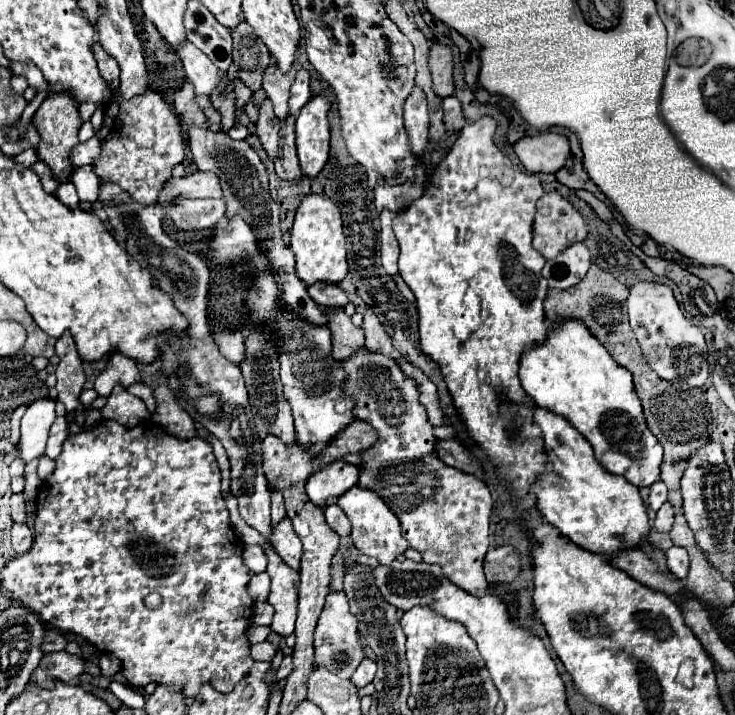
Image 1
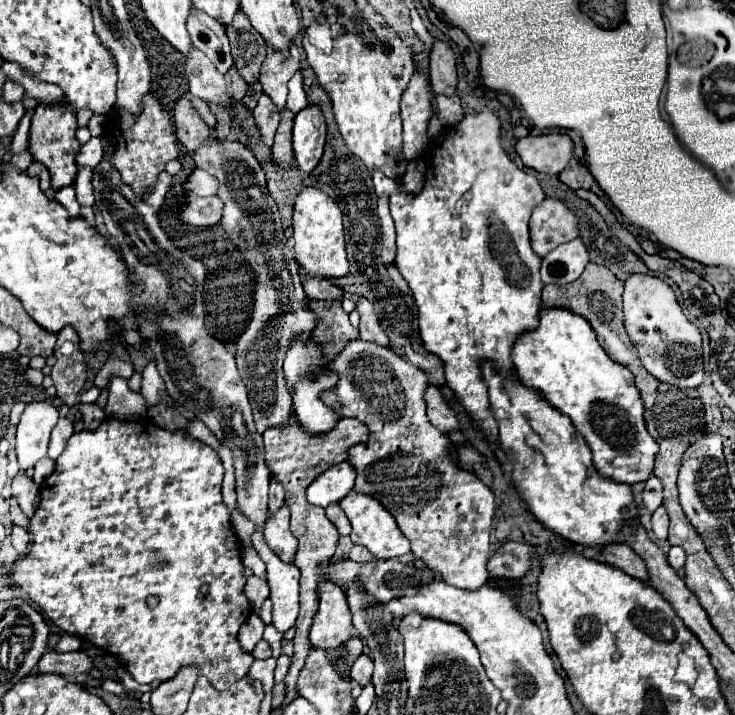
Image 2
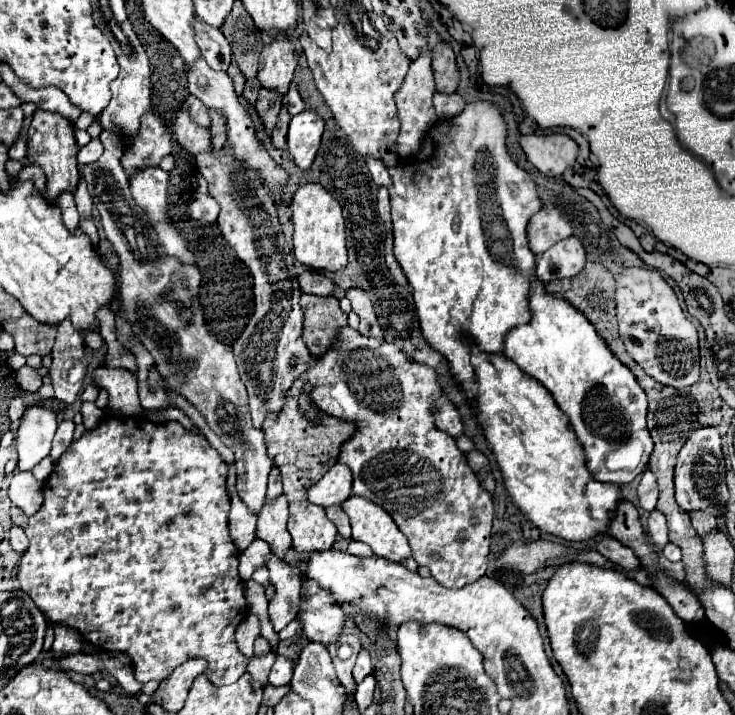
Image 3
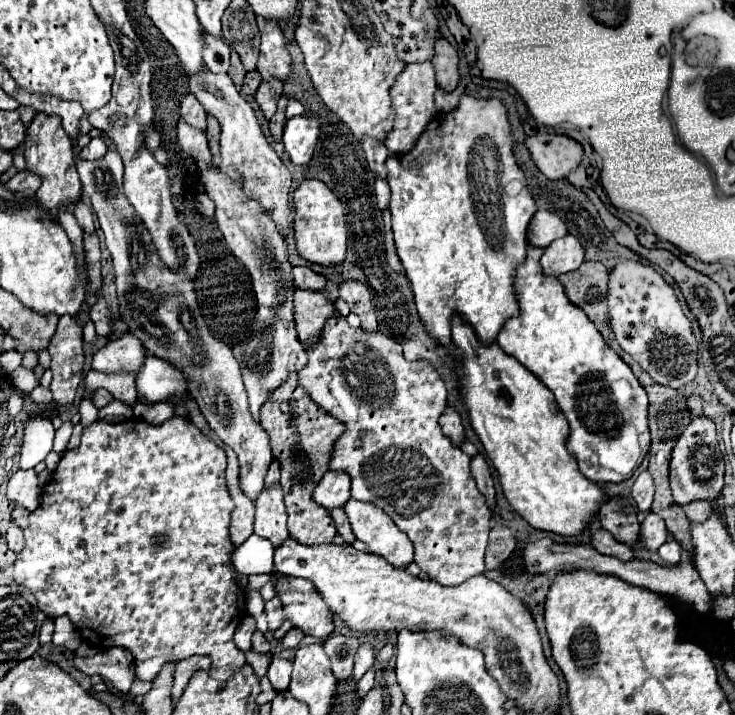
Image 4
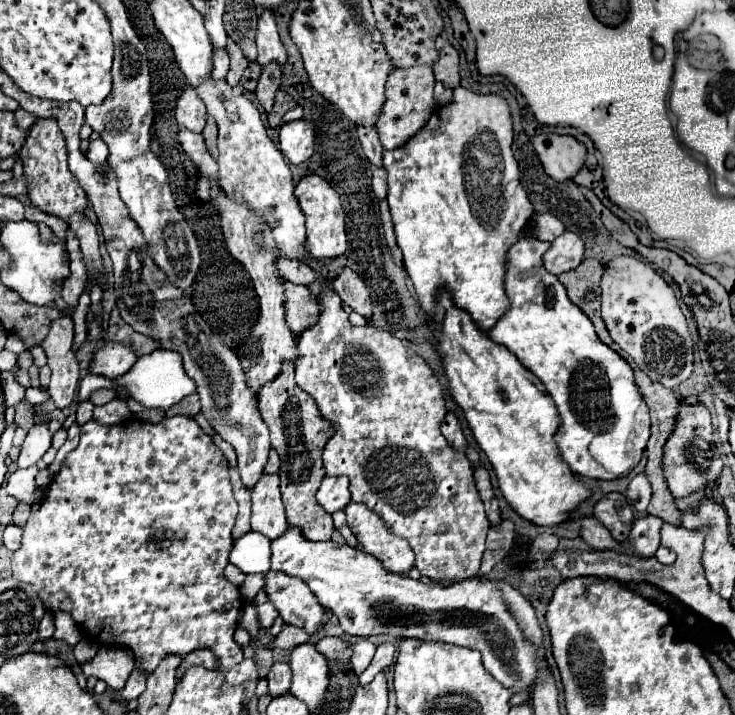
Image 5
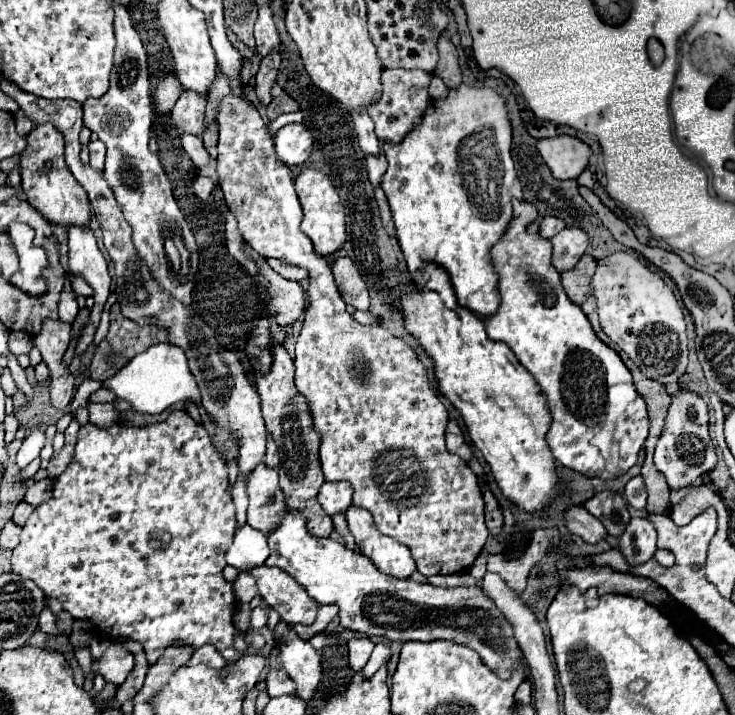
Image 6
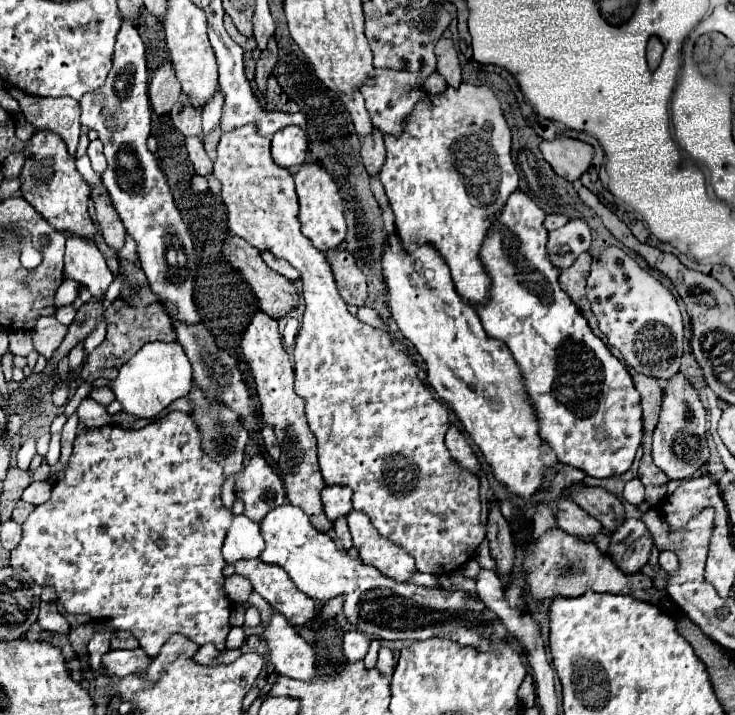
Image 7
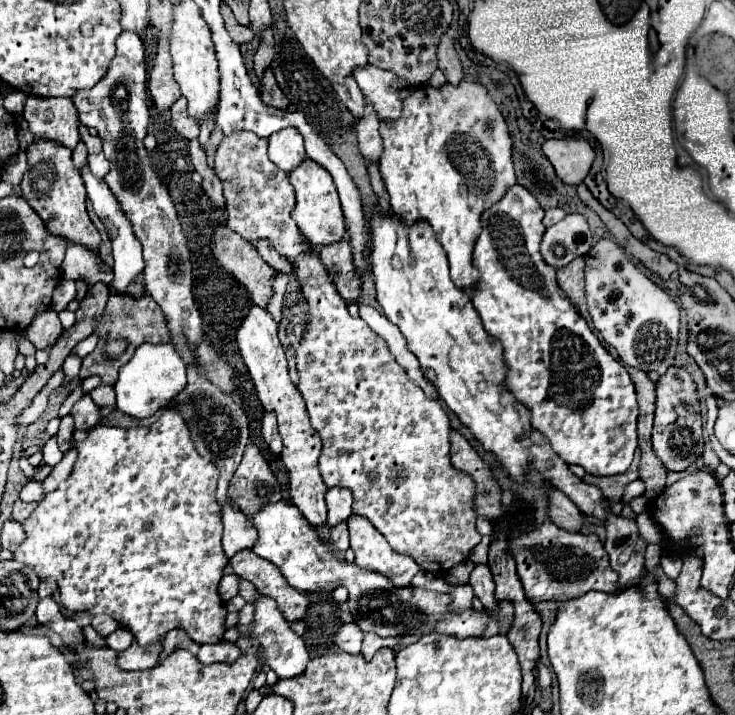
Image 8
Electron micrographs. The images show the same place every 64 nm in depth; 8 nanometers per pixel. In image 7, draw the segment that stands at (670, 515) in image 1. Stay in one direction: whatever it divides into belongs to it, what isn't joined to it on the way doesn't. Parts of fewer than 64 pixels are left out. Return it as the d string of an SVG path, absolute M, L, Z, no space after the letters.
M626 520L610 538L608 554L624 574L636 574L654 548L654 538L642 520Z

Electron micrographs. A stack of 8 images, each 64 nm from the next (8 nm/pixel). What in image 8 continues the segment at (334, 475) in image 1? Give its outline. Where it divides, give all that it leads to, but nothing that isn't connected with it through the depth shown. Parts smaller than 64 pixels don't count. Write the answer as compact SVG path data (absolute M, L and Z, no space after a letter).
M328 488L326 492L328 506L328 526L336 526L338 522L348 520L352 514L352 494L346 488Z

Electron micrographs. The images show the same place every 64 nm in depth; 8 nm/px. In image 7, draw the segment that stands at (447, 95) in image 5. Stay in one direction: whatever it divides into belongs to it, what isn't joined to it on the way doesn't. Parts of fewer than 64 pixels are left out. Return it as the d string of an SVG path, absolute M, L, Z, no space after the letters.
M432 74L432 76L428 76L426 78L426 84L424 84L424 90L428 92L428 94L442 94L442 92L446 92L446 82L442 80L442 76L440 74Z

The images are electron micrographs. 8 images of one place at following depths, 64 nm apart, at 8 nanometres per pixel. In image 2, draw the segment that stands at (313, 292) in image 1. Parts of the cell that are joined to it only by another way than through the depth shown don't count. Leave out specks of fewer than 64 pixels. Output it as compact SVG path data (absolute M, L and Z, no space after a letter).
M306 278L304 292L314 300L342 300L344 292L332 284L328 278Z

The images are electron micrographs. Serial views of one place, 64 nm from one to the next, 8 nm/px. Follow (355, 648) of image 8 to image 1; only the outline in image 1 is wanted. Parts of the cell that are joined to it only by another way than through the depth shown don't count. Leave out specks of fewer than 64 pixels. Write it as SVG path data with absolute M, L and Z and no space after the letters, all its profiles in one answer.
M364 658L362 664L356 668L356 672L352 674L352 682L358 686L358 688L364 688L366 684L370 684L376 676L376 662L370 660L370 658Z

